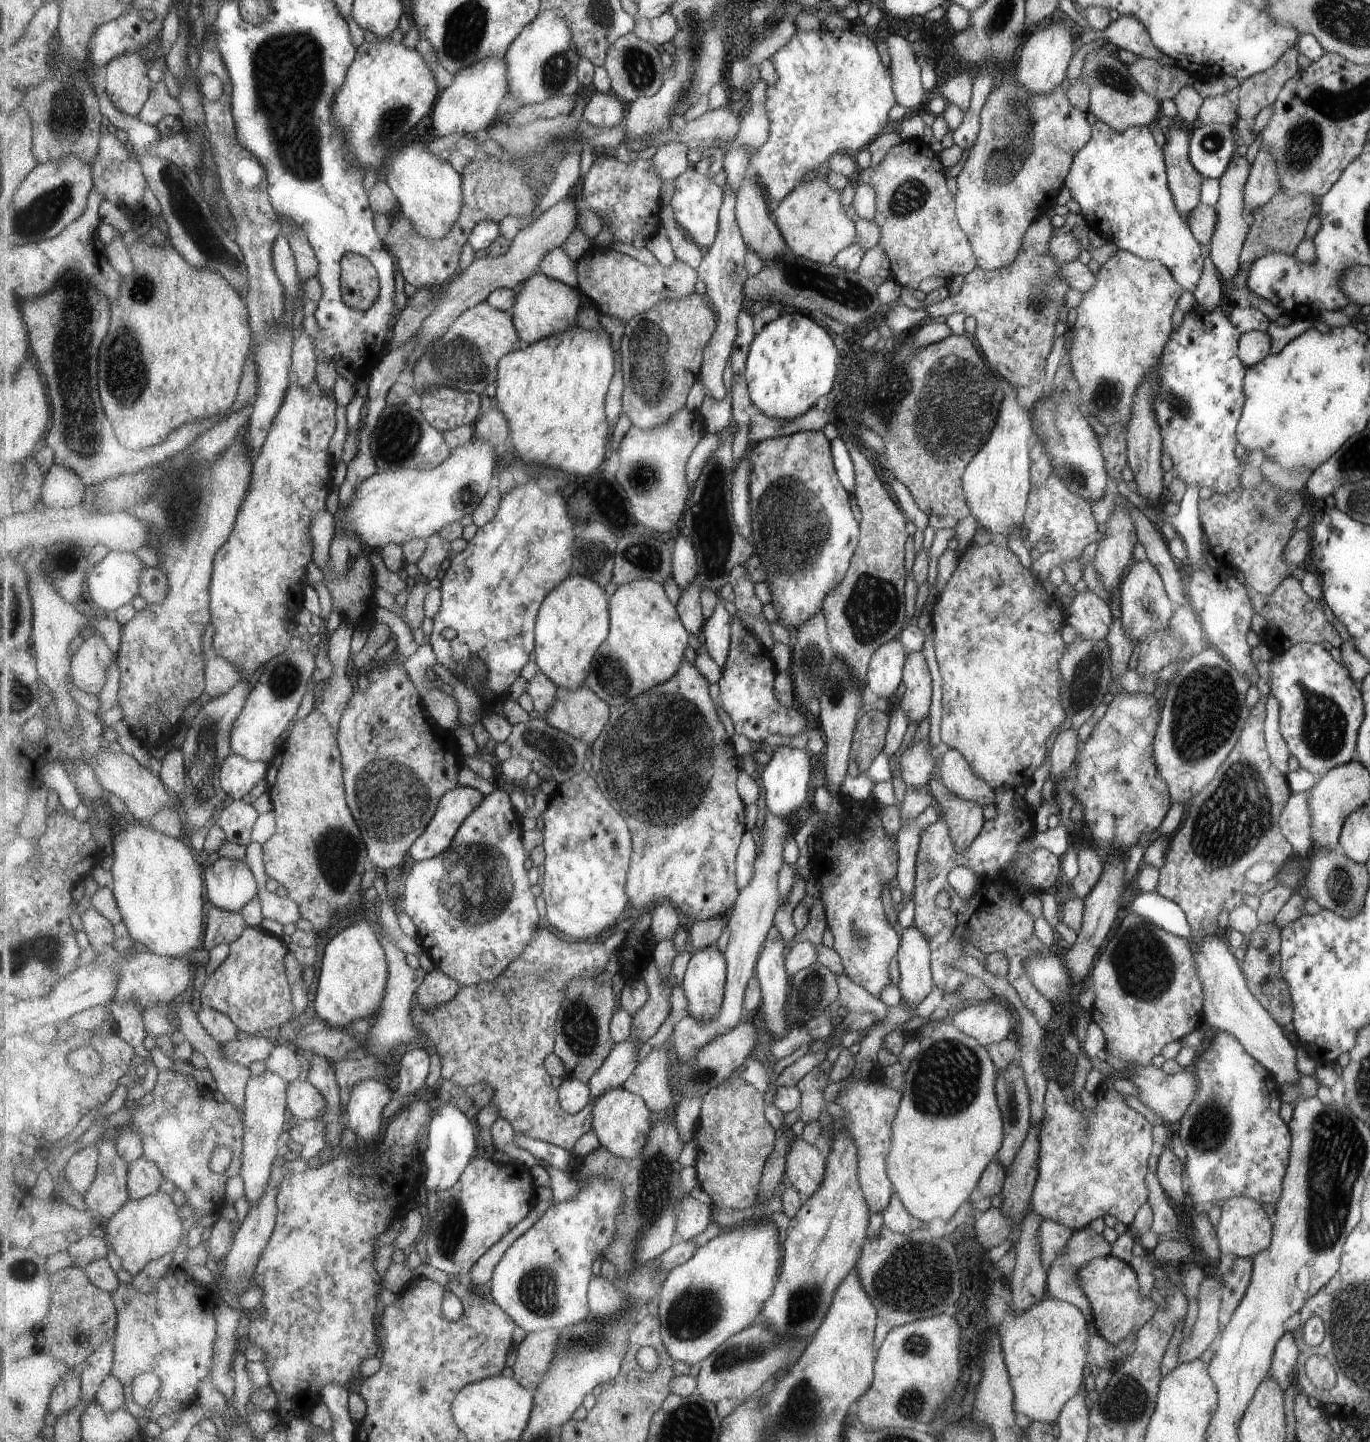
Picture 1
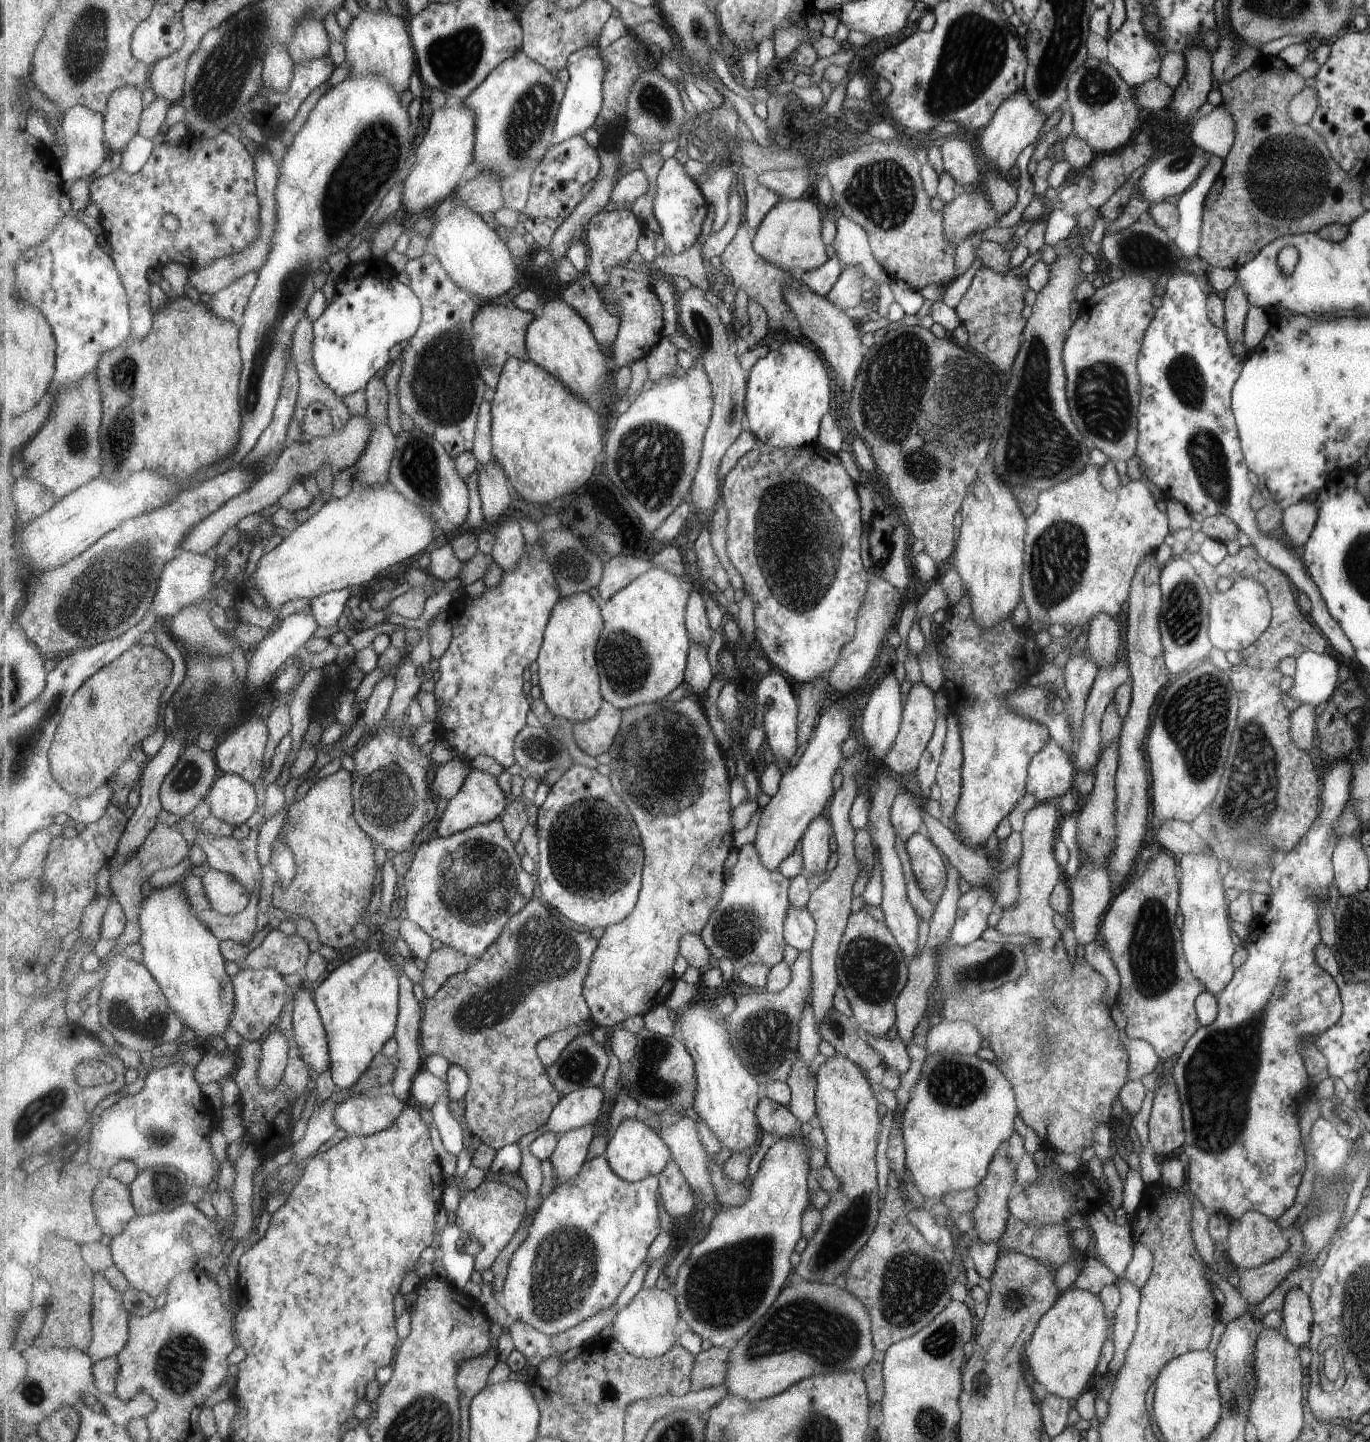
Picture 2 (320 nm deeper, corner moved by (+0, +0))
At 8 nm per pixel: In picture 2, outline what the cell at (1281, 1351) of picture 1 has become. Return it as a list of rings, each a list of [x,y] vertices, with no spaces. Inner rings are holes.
[[[1300,1287],[1289,1290],[1280,1313],[1283,1315],[1283,1334],[1297,1348],[1306,1345],[1310,1336],[1312,1308],[1308,1295]]]

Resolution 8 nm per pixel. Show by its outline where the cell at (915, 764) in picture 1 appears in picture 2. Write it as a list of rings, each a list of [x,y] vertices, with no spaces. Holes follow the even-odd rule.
[[[903,790],[894,798],[890,806],[890,823],[897,837],[907,840],[912,834],[922,831],[921,808],[918,800]]]

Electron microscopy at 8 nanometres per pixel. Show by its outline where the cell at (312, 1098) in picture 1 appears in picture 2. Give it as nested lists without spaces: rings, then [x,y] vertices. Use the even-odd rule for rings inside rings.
[[[394,1095],[349,1096],[335,1108],[335,1124],[349,1135],[370,1136],[391,1128],[405,1108]]]

